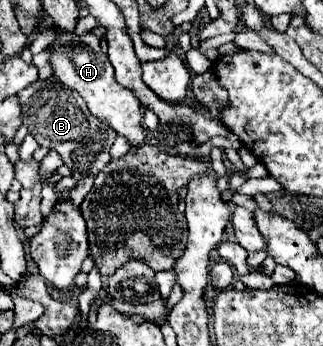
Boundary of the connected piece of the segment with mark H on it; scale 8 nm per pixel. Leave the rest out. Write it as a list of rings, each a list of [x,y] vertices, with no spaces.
[[[63,31],[59,45],[55,43],[51,47],[53,47],[53,53],[51,53],[49,63],[55,71],[55,75],[69,89],[77,91],[85,99],[91,115],[105,121],[117,135],[125,137],[131,143],[131,147],[139,147],[147,139],[147,133],[143,129],[143,105],[139,103],[139,99],[135,97],[133,91],[121,87],[115,81],[113,67],[107,59],[107,55],[101,51],[97,37],[93,33],[75,35],[75,33]]]

